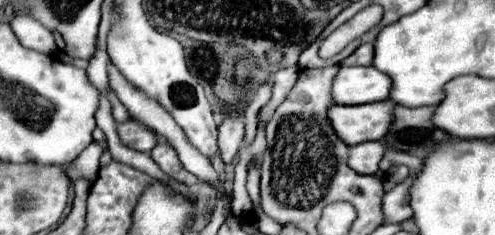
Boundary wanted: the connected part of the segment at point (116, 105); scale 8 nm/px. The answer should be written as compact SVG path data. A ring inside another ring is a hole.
M110 90L107 95L111 105L112 105L112 115L117 123L124 122L132 118L132 116L129 113L124 112L124 106L120 102L120 100L117 98L115 92L113 90Z

